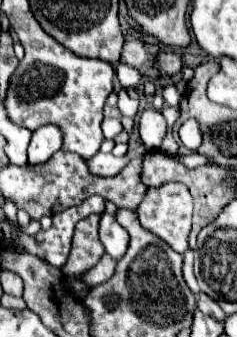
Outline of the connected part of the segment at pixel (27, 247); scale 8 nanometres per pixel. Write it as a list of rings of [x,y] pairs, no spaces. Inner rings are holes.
[[[92,195],[84,203],[70,207],[60,215],[54,215],[52,227],[48,231],[40,231],[36,237],[28,237],[20,229],[16,229],[18,243],[24,251],[48,261],[54,267],[62,267],[68,259],[74,225],[92,213],[98,213],[98,215],[104,213],[104,203],[106,199],[102,199],[100,195]]]

